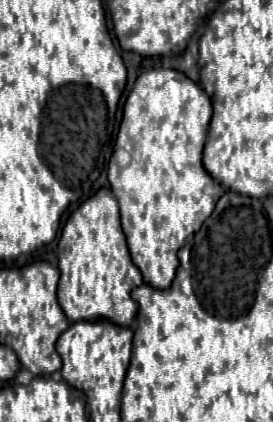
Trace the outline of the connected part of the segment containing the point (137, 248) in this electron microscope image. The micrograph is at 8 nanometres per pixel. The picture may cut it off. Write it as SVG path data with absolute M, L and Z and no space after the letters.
M151 69L141 73L123 107L123 121L113 147L107 177L119 204L121 225L131 259L141 271L145 283L155 289L167 289L171 285L179 267L177 251L189 235L201 229L203 221L213 213L215 203L223 195L223 187L209 177L201 163L209 121L211 99L207 93L189 77L173 69Z

